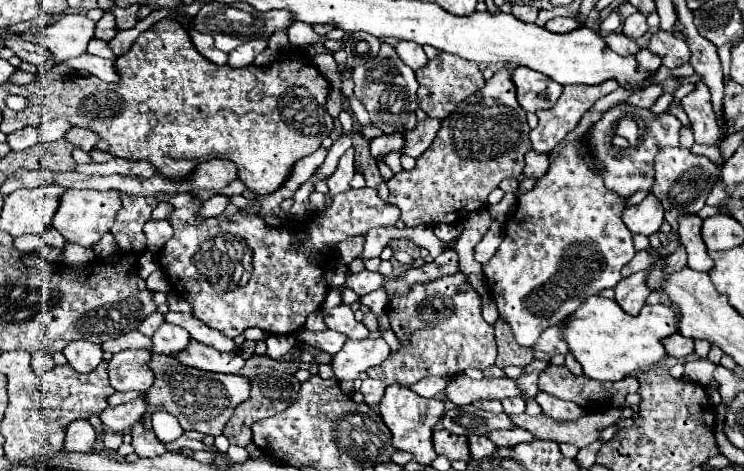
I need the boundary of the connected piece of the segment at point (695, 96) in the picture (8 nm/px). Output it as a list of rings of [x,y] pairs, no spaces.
[[[697,84],[697,90],[681,100],[693,128],[695,142],[699,144],[719,144],[721,132],[715,120],[715,110],[711,106],[711,94],[709,88],[703,84]]]

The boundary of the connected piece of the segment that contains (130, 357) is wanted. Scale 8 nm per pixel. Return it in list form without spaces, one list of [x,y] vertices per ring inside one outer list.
[[[123,350],[113,354],[109,360],[109,382],[115,390],[135,390],[139,394],[147,392],[155,380],[149,368],[151,350]]]

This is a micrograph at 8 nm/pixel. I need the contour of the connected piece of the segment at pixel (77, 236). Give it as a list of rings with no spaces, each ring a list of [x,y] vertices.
[[[67,188],[65,194],[59,196],[59,208],[55,212],[53,226],[65,236],[67,242],[91,248],[105,232],[111,230],[111,226],[115,222],[115,214],[119,208],[121,208],[121,194],[119,192]]]

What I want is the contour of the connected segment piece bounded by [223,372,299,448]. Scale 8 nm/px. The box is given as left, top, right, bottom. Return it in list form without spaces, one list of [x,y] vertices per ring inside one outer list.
[[[291,372],[259,374],[259,376],[251,378],[251,398],[245,400],[243,404],[239,404],[239,408],[235,408],[235,416],[231,416],[223,434],[229,438],[231,444],[237,444],[237,446],[245,448],[247,444],[251,444],[251,424],[255,420],[269,418],[269,416],[275,416],[275,414],[283,412],[287,406],[291,406],[295,402],[297,392],[299,392],[299,380]]]

